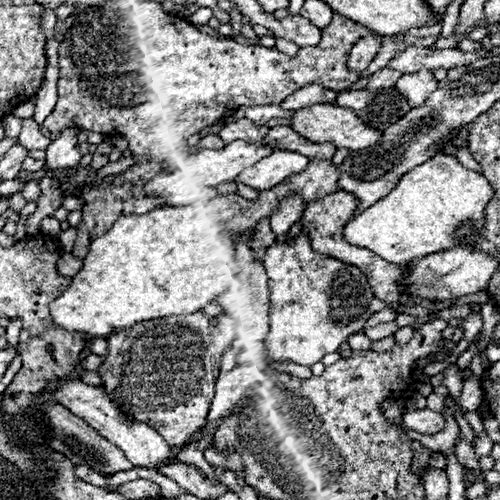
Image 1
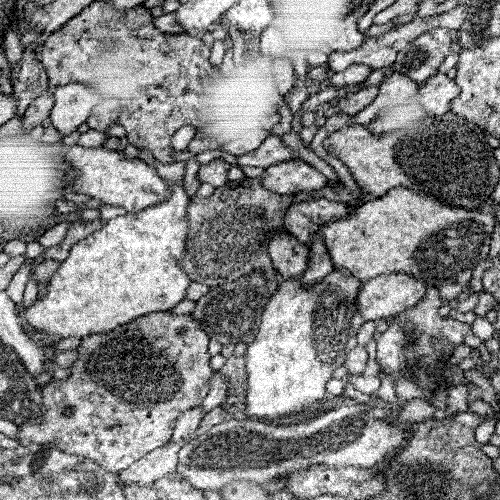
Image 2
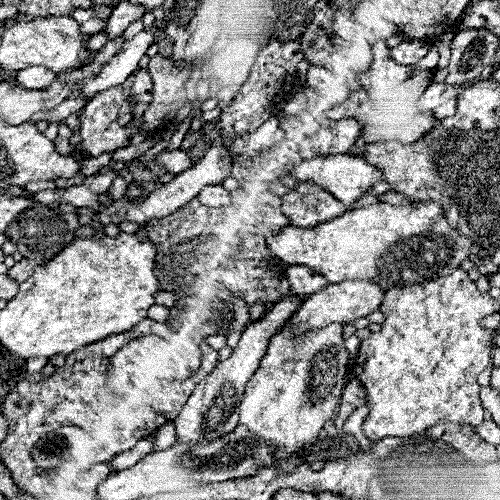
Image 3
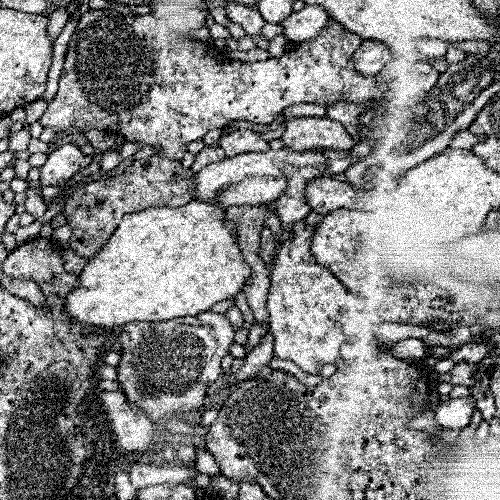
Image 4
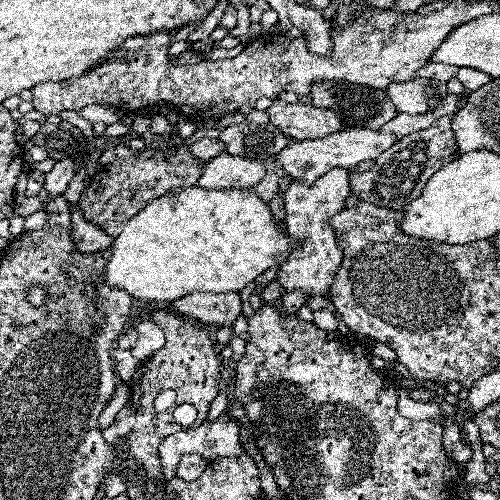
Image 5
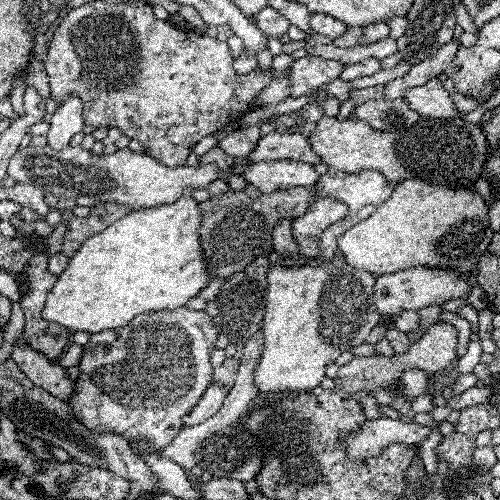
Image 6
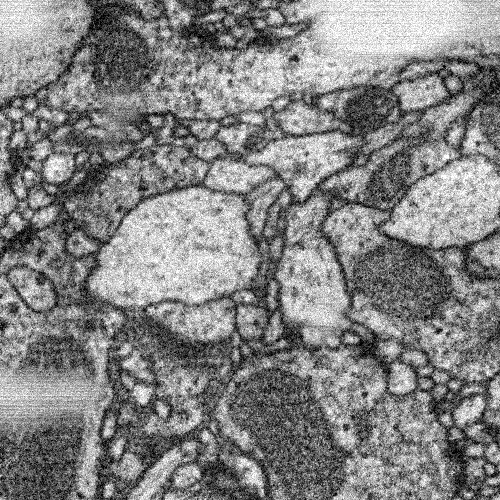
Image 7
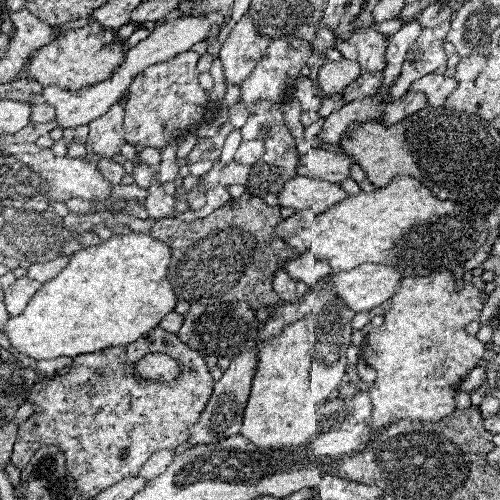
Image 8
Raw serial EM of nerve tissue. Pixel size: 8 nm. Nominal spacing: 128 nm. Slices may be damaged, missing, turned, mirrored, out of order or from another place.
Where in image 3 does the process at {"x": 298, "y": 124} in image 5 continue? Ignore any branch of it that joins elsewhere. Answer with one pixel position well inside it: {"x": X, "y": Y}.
{"x": 463, "y": 171}

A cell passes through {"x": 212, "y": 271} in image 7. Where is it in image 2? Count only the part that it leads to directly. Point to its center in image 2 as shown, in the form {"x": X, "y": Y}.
{"x": 132, "y": 267}

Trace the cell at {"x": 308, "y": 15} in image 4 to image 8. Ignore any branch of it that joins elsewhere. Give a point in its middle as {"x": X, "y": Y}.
{"x": 367, "y": 47}

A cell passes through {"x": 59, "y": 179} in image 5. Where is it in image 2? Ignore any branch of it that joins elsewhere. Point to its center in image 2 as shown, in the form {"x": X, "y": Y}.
{"x": 74, "y": 101}

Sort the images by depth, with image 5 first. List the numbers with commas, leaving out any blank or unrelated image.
5, 7, 4, 1, 6, 2, 8, 3

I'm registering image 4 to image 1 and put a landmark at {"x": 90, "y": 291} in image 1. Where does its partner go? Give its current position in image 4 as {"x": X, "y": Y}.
{"x": 86, "y": 294}

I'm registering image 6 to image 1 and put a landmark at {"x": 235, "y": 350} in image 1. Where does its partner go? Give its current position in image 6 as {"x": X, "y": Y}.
{"x": 229, "y": 345}

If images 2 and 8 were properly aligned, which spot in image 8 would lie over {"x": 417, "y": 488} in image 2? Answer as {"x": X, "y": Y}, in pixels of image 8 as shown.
{"x": 418, "y": 473}

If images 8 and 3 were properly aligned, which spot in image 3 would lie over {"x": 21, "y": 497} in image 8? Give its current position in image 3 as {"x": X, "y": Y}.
{"x": 18, "y": 489}

